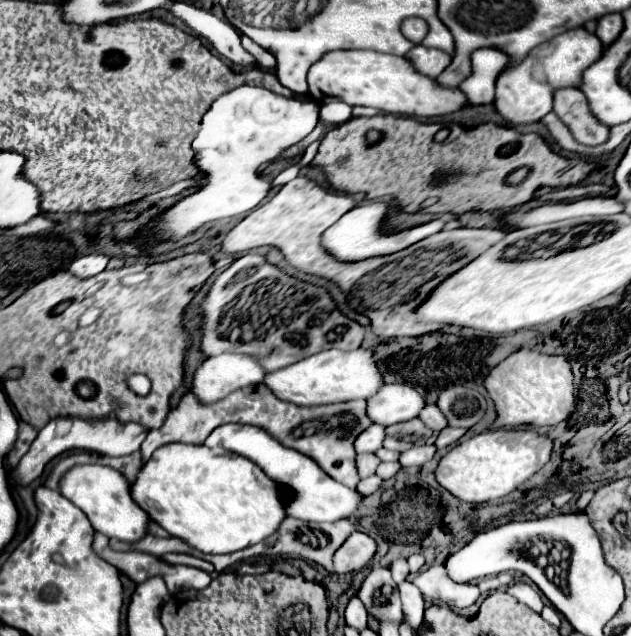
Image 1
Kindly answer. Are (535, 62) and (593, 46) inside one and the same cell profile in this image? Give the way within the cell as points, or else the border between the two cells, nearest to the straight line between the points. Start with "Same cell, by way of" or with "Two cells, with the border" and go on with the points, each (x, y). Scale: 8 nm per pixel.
Same cell, by way of (564, 49)

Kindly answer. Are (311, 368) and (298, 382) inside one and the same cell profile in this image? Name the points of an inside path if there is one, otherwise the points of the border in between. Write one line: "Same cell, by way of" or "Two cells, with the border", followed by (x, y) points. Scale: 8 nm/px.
Same cell, by way of (308, 378)

